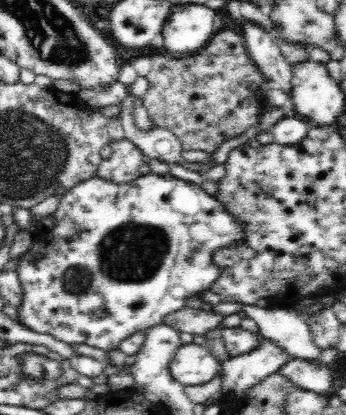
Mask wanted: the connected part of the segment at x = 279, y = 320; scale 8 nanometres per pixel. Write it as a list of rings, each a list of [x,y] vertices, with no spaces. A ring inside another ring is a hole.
[[[244,304],[242,311],[255,321],[258,334],[281,347],[287,353],[288,360],[305,359],[325,365],[320,360],[321,349],[314,343],[306,319],[300,318],[296,310],[284,305],[265,309]]]

